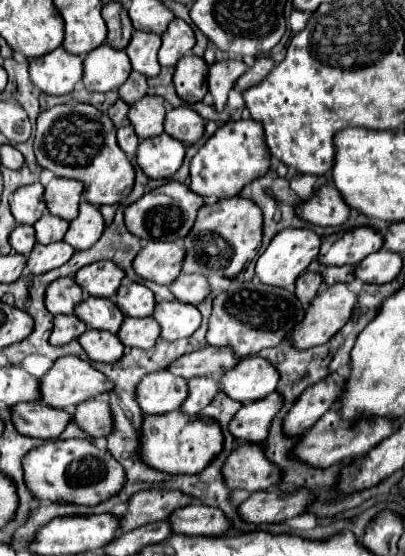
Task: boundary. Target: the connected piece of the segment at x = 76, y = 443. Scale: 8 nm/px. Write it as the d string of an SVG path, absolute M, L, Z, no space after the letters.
M55 439L29 451L23 459L25 481L37 499L53 503L75 503L93 507L125 487L125 471L107 449L99 449L89 439Z

